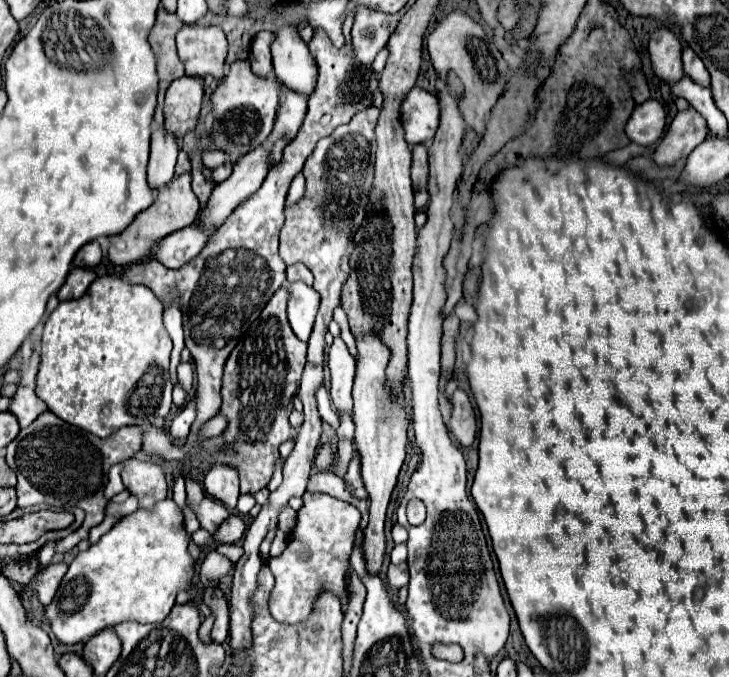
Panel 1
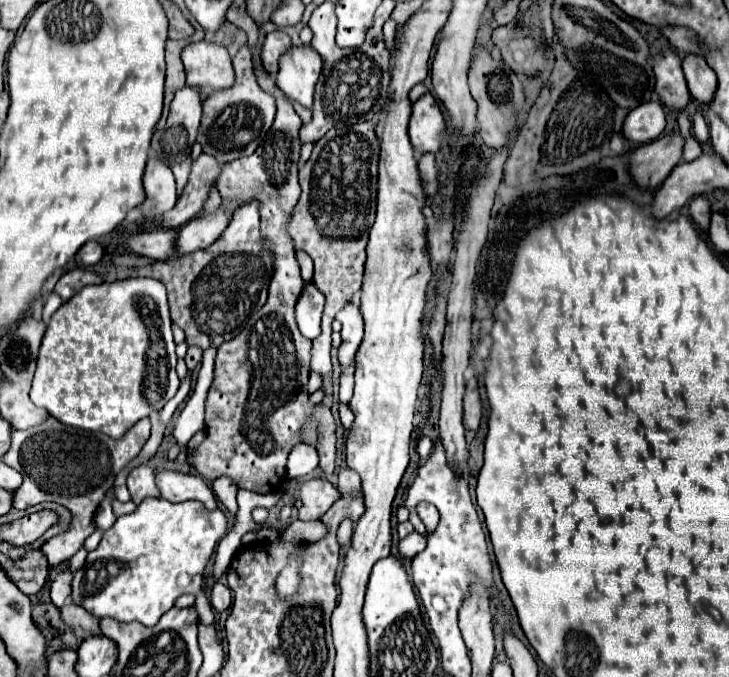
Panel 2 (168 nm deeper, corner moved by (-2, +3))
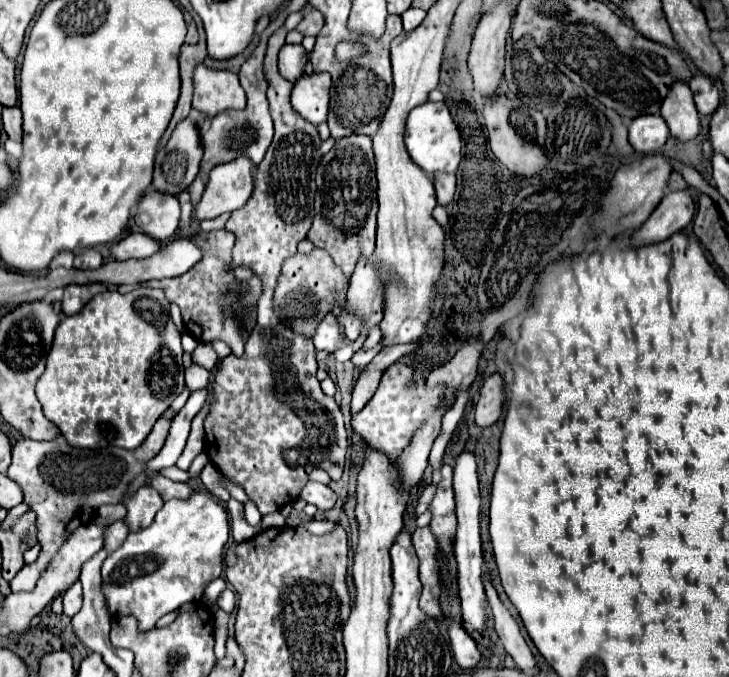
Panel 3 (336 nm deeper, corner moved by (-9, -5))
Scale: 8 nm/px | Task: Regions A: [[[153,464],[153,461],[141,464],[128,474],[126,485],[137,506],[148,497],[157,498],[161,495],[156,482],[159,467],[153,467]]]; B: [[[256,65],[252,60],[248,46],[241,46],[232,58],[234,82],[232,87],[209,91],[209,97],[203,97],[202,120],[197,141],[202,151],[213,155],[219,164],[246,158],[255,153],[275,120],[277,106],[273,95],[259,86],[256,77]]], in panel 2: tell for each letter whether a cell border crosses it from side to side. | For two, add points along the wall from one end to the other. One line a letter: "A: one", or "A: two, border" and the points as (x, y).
A: one
B: one

